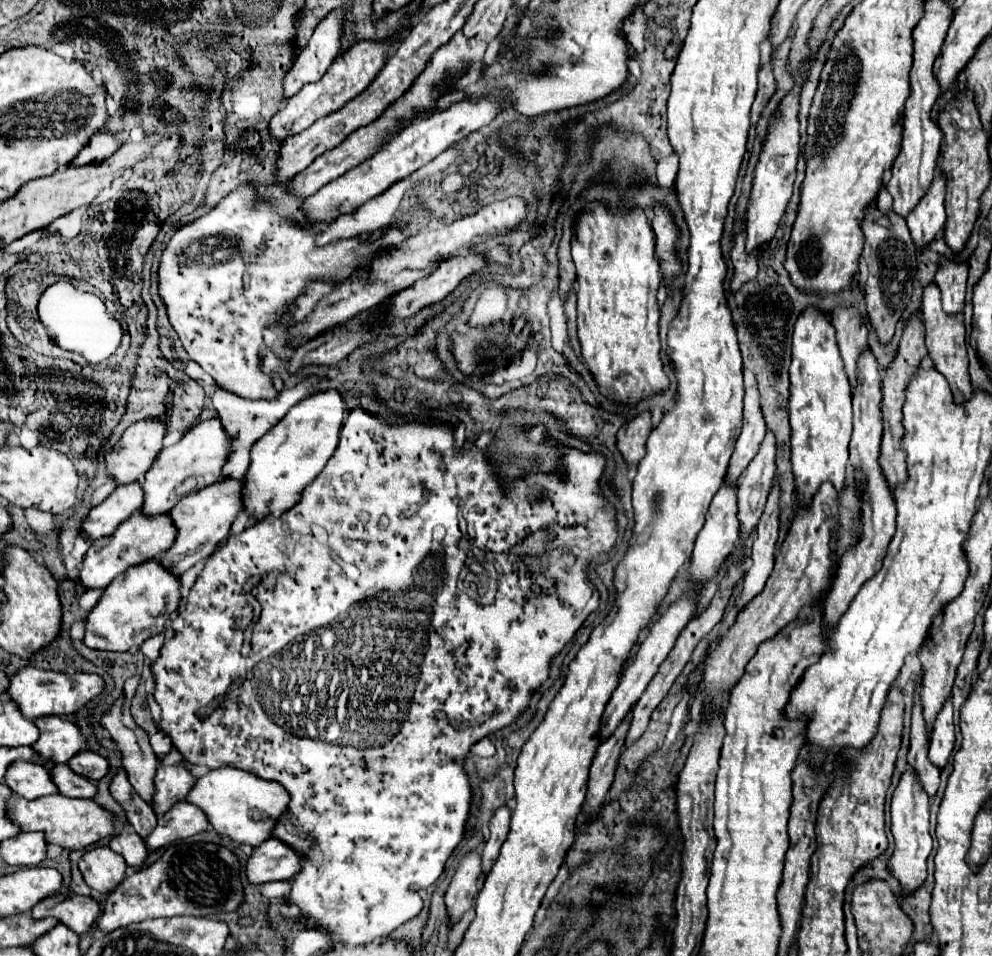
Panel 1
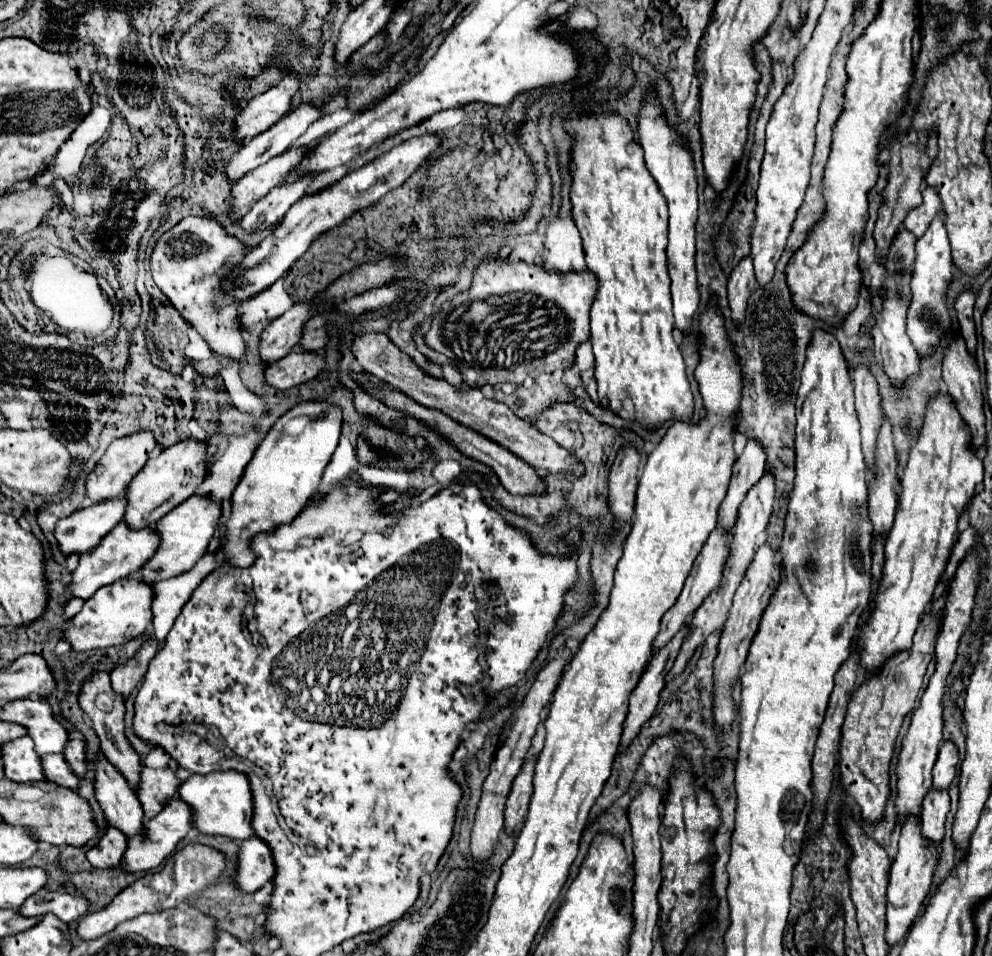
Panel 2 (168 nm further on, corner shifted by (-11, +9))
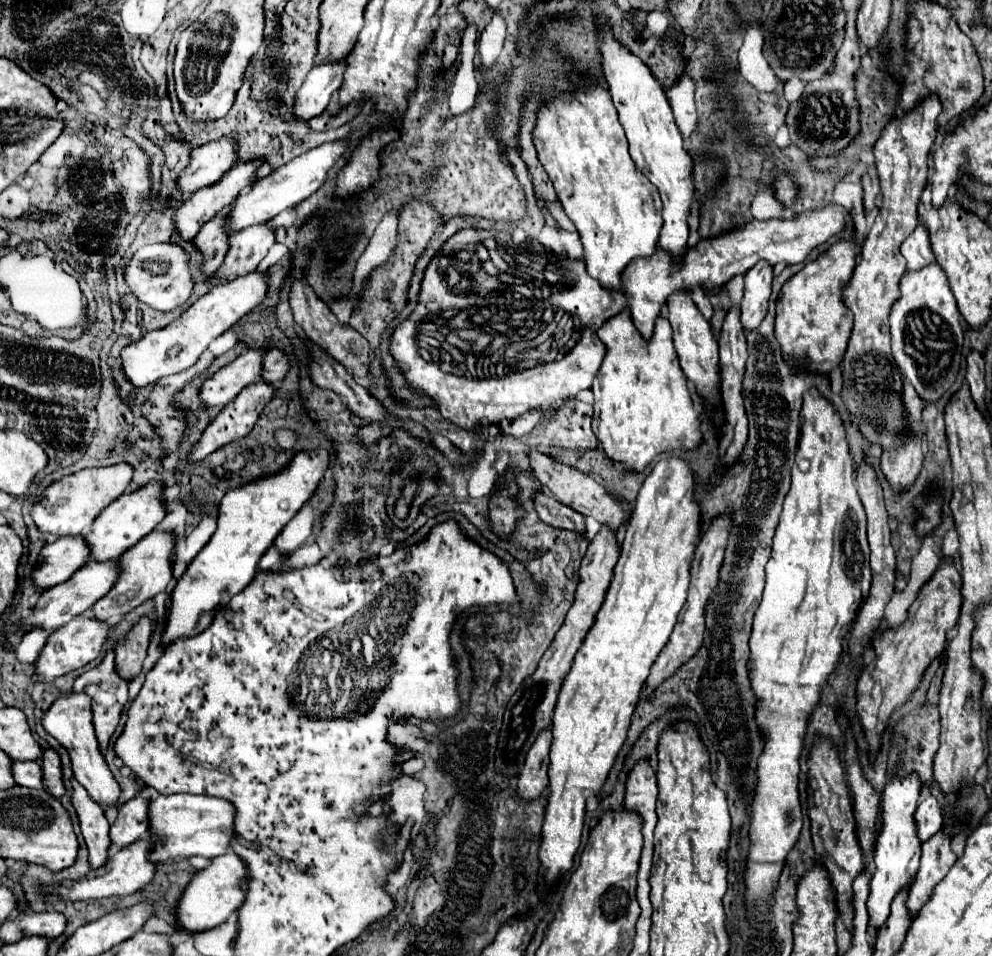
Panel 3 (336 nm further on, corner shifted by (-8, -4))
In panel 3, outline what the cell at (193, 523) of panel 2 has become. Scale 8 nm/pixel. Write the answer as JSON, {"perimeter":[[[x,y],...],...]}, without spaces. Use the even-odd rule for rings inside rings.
{"perimeter":[[[166,531],[166,533],[150,533],[144,537],[144,541],[136,543],[128,553],[122,553],[118,557],[120,565],[120,577],[116,579],[116,585],[100,599],[96,605],[90,609],[90,615],[96,617],[98,621],[108,621],[114,615],[126,615],[134,607],[142,605],[144,601],[152,599],[154,595],[162,593],[170,581],[172,581],[172,571],[170,571],[170,555],[176,545],[176,535]]]}

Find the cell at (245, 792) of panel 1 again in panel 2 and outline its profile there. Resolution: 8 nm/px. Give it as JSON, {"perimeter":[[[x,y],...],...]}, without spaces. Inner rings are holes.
{"perimeter":[[[209,772],[207,776],[193,774],[181,784],[179,798],[195,810],[195,826],[203,834],[221,834],[233,838],[235,842],[243,842],[255,834],[255,830],[251,828],[251,784],[249,778],[243,776],[243,772]]]}

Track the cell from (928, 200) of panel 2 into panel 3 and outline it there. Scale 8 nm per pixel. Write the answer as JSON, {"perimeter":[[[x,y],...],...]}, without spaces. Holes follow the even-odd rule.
{"perimeter":[[[918,225],[916,231],[902,243],[902,255],[908,261],[908,271],[924,269],[924,265],[930,265],[934,261],[934,253],[928,241],[928,231],[924,225]]]}

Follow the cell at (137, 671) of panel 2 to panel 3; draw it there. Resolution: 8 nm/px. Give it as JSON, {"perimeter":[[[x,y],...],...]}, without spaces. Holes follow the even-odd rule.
{"perimeter":[[[140,617],[140,621],[132,627],[130,633],[126,633],[118,643],[116,643],[116,667],[118,673],[124,679],[132,679],[136,673],[142,669],[142,661],[148,653],[152,637],[152,623],[150,617]]]}

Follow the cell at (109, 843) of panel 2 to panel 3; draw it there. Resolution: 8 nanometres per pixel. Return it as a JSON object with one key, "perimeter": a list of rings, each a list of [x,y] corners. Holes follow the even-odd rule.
{"perimeter":[[[72,779],[70,799],[78,813],[80,829],[90,851],[90,867],[98,869],[106,863],[110,847],[110,835],[108,835],[110,825],[108,819],[104,817],[104,809],[96,801],[92,801],[88,791],[76,779]]]}

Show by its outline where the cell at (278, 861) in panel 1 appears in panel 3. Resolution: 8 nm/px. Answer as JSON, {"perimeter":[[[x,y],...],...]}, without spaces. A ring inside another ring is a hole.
{"perimeter":[[[228,851],[228,853],[212,859],[212,863],[206,865],[204,869],[200,869],[190,879],[186,889],[182,891],[178,905],[176,905],[176,913],[174,913],[178,927],[184,931],[190,931],[190,933],[198,933],[198,931],[208,931],[208,929],[214,929],[214,927],[226,923],[226,919],[244,901],[244,893],[246,893],[244,881],[246,881],[246,867],[244,867],[242,859],[236,857],[236,853]]]}

